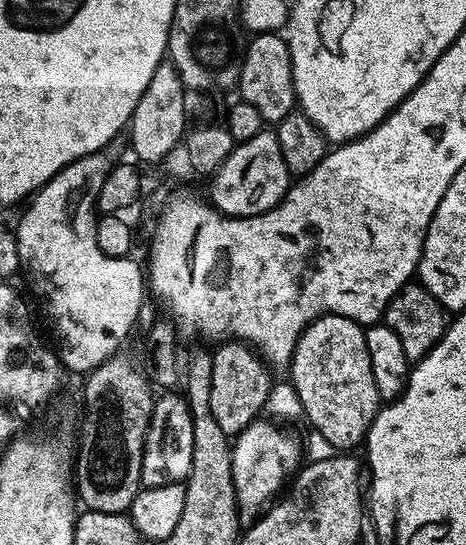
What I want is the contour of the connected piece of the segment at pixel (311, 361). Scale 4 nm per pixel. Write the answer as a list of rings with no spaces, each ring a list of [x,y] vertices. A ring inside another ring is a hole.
[[[323,314],[307,326],[298,337],[297,346],[291,358],[290,382],[300,398],[302,413],[316,431],[336,450],[349,450],[363,443],[371,423],[380,409],[382,399],[379,396],[372,374],[372,364],[366,346],[365,329],[358,323],[339,314]]]

